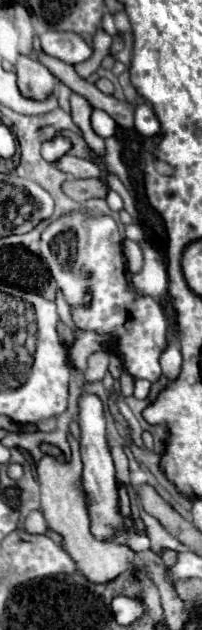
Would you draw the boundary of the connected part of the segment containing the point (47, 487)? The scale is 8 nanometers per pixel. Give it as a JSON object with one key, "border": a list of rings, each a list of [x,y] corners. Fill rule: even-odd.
{"border":[[[44,454],[40,458],[40,462],[36,464],[36,478],[38,478],[38,484],[40,484],[40,500],[42,500],[42,514],[48,522],[48,526],[56,532],[62,534],[64,538],[64,550],[76,560],[78,564],[78,570],[90,580],[90,582],[108,582],[108,580],[114,580],[120,572],[124,570],[130,570],[132,568],[132,558],[134,558],[134,552],[126,546],[126,544],[118,544],[116,540],[98,540],[94,538],[94,534],[90,532],[90,516],[88,516],[88,500],[86,500],[86,492],[82,488],[82,466],[76,468],[72,464],[72,458],[70,462],[60,462],[48,454]]]}

